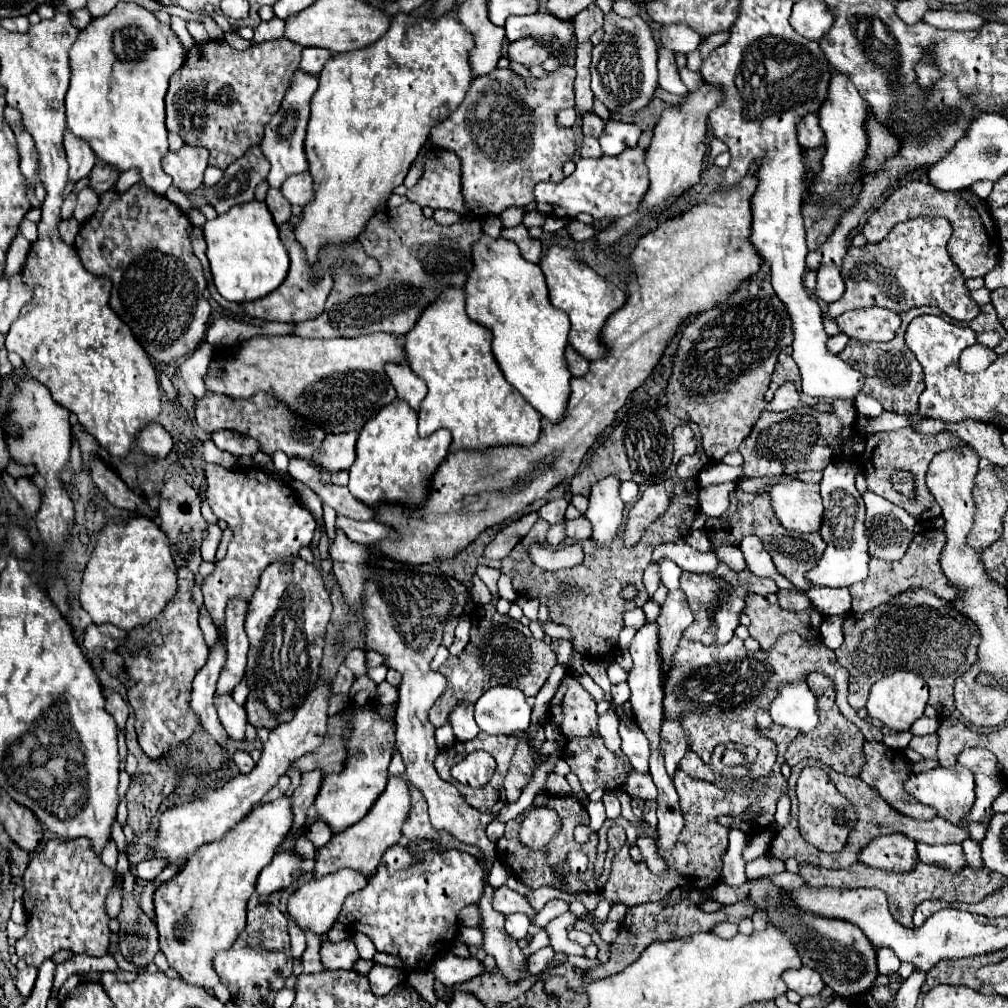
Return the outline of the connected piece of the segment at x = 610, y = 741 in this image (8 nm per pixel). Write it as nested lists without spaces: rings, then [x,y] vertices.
[[[609,712],[605,716],[599,716],[599,734],[603,734],[605,744],[611,746],[615,752],[621,752],[621,738],[619,738],[619,716],[615,712]]]

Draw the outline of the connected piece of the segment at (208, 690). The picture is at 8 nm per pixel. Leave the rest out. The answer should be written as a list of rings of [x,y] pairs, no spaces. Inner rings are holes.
[[[221,640],[215,644],[215,648],[209,650],[209,660],[203,666],[203,670],[195,676],[193,680],[193,692],[191,692],[191,710],[195,710],[195,714],[201,720],[201,726],[219,742],[219,744],[227,744],[227,732],[223,730],[219,718],[217,718],[217,710],[213,704],[213,696],[215,696],[215,684],[219,680],[219,672],[225,666],[225,658],[227,658],[227,650],[223,648]]]

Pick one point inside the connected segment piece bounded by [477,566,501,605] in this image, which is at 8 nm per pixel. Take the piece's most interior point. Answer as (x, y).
(489, 576)

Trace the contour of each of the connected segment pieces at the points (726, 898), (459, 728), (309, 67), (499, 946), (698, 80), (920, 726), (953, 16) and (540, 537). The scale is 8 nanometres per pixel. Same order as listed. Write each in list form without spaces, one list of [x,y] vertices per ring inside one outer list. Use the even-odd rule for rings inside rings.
[[[717,882],[715,888],[711,888],[711,896],[721,904],[733,904],[735,900],[745,900],[749,894],[749,882],[745,882],[739,888],[727,888],[723,882]]]
[[[461,702],[459,706],[455,706],[455,710],[449,716],[449,724],[451,724],[457,740],[461,740],[461,742],[477,738],[477,734],[479,734],[479,726],[473,718],[473,704],[467,704],[467,702]]]
[[[303,48],[303,58],[299,64],[299,70],[307,72],[307,74],[317,74],[321,72],[323,64],[331,58],[329,50],[323,48]]]
[[[485,882],[485,896],[477,904],[481,908],[481,916],[483,916],[483,920],[481,920],[481,930],[485,936],[483,950],[495,958],[497,968],[501,970],[501,974],[507,982],[521,982],[527,978],[527,972],[523,972],[527,958],[519,950],[517,940],[513,940],[505,932],[505,928],[503,928],[505,916],[493,910],[491,896],[493,896],[493,886],[489,886]]]
[[[681,68],[681,70],[679,70],[679,74],[681,74],[683,84],[689,88],[689,92],[695,92],[695,90],[699,90],[699,88],[701,88],[703,78],[701,78],[701,74],[699,74],[699,72],[691,72],[691,70],[687,70],[687,68]]]
[[[924,715],[913,724],[910,731],[914,736],[927,735],[936,733],[939,726],[940,721],[938,718],[929,718]]]
[[[931,10],[923,16],[923,20],[931,26],[951,28],[951,30],[977,30],[987,22],[981,14],[953,12],[953,10]]]
[[[537,520],[537,524],[527,534],[527,542],[537,542],[537,544],[545,546],[545,532],[547,532],[547,528],[549,528],[549,524],[545,520]]]

